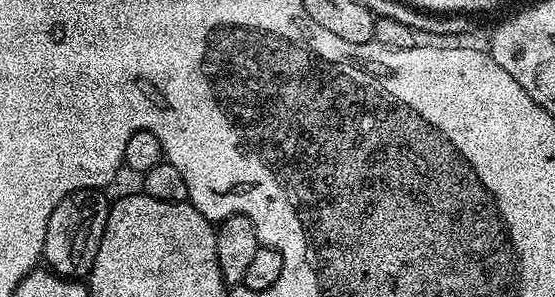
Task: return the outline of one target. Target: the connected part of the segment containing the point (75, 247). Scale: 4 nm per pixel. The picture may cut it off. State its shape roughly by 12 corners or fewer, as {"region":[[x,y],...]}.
{"region":[[104,190],[65,197],[47,223],[52,272],[88,276],[107,223]]}

